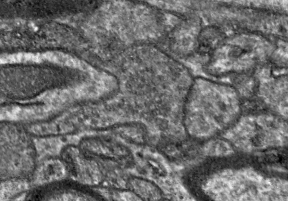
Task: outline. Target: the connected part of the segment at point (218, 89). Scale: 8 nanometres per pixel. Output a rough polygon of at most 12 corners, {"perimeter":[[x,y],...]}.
{"perimeter":[[195,78],[184,126],[199,142],[241,115],[233,86]]}

